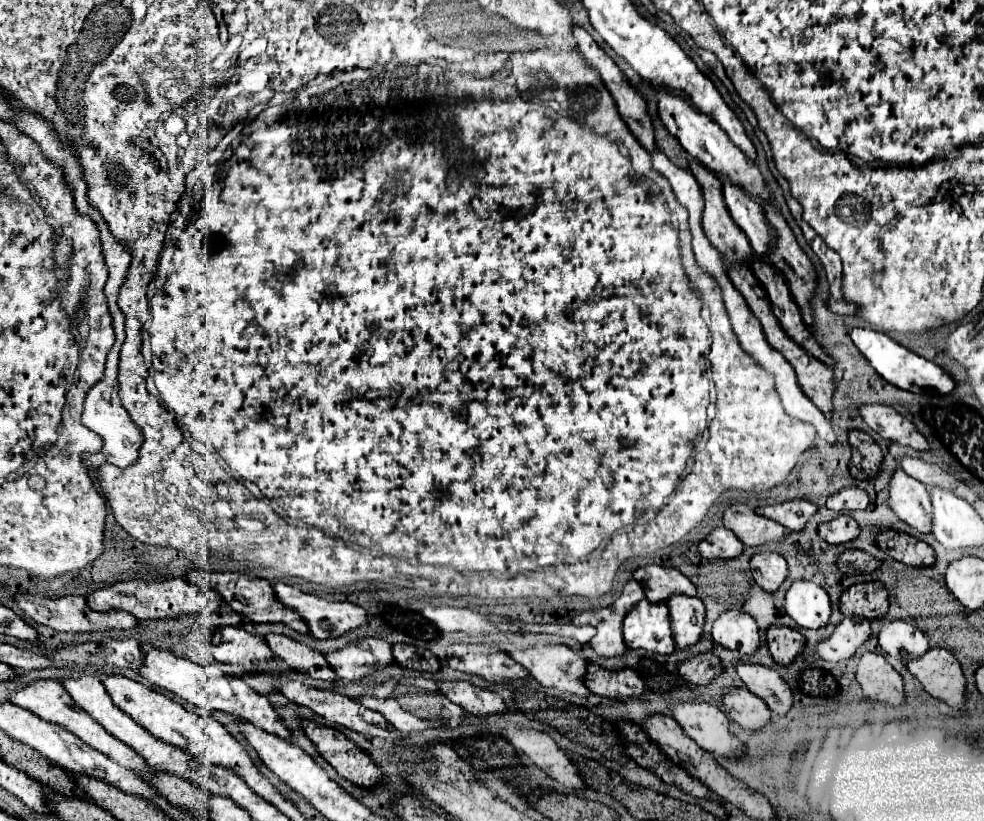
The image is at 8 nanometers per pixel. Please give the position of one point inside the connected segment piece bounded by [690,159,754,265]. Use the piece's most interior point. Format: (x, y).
(723, 234)

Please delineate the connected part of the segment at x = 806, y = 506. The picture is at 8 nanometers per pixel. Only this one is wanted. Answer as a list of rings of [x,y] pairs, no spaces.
[[[792,499],[792,501],[766,505],[766,507],[756,509],[756,513],[778,521],[780,525],[784,525],[790,531],[804,529],[806,521],[814,515],[814,511],[816,511],[816,505],[812,505],[810,501],[804,501],[804,499]]]

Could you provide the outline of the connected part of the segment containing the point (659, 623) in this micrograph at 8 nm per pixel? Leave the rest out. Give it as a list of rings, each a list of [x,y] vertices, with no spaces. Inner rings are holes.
[[[642,599],[624,617],[624,643],[630,649],[646,649],[652,653],[672,653],[676,649],[670,629],[670,615],[664,603],[648,603]]]

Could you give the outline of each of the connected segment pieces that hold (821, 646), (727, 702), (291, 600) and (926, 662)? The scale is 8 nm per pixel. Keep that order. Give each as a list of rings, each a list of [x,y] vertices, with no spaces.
[[[846,615],[828,639],[816,643],[816,653],[824,661],[842,661],[856,653],[856,649],[870,637],[870,621],[858,615]]]
[[[744,687],[726,689],[722,693],[722,705],[728,709],[730,719],[740,723],[744,729],[762,729],[770,719],[768,705]]]
[[[272,581],[272,589],[276,593],[276,597],[280,599],[280,603],[284,603],[286,607],[290,607],[292,611],[296,611],[304,623],[310,627],[310,633],[318,639],[326,639],[326,637],[338,637],[354,627],[360,627],[366,623],[366,611],[354,603],[348,601],[326,601],[314,593],[304,593],[300,591],[296,585],[286,585],[282,581]]]
[[[928,649],[920,659],[908,659],[904,655],[902,661],[930,695],[940,697],[952,707],[964,707],[966,681],[958,659],[948,649]]]

